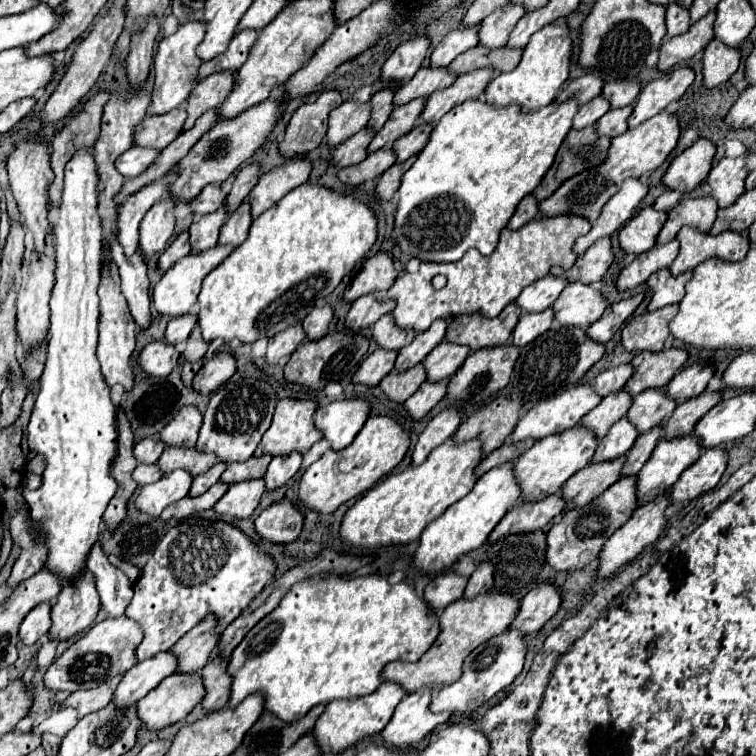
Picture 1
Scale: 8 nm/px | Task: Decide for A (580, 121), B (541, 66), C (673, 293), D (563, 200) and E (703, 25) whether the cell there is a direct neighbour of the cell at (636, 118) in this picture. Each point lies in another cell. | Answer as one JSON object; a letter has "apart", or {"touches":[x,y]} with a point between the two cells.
{"A":"apart","B":"apart","C":"apart","D":{"touches":[647,119]},"E":{"touches":[675,67]}}

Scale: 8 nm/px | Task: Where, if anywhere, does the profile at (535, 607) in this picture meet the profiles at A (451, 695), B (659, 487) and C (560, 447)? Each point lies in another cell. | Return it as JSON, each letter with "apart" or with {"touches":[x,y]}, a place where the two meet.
{"A":{"touches":[518,629]},"B":"apart","C":"apart"}

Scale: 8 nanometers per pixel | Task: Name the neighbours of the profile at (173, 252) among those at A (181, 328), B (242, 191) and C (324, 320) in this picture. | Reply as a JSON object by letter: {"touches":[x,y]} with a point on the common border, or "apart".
{"A":"apart","B":"apart","C":"apart"}

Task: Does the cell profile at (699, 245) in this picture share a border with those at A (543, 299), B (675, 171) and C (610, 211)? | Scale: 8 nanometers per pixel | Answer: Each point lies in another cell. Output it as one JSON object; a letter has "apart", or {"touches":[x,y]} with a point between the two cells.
{"A":"apart","B":"apart","C":"apart"}

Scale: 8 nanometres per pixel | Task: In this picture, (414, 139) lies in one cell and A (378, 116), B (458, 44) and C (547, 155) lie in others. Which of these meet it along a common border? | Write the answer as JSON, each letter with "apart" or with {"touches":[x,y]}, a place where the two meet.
{"A":"apart","B":"apart","C":{"touches":[427,141]}}

